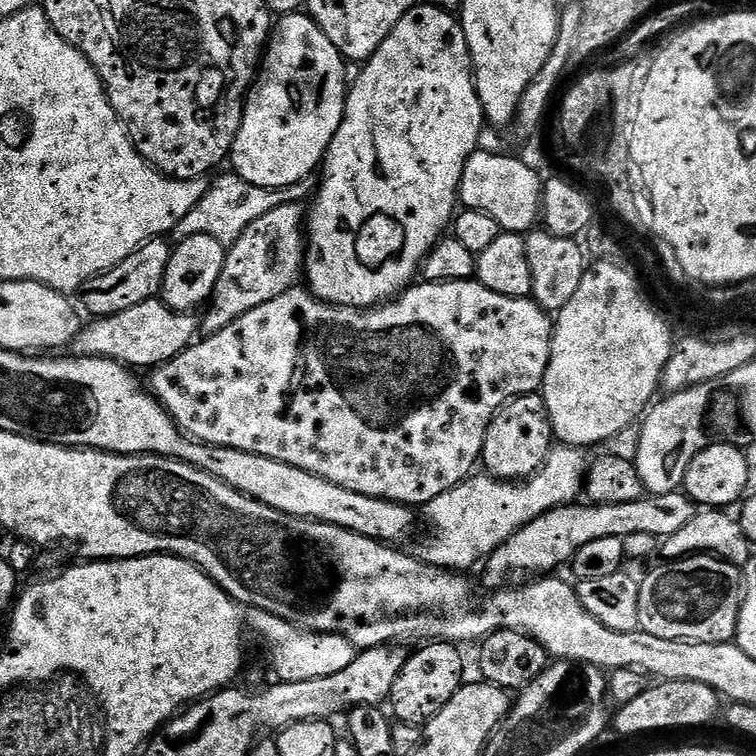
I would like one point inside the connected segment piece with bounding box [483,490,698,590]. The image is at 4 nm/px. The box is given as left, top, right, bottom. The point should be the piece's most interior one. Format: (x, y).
(536, 549)

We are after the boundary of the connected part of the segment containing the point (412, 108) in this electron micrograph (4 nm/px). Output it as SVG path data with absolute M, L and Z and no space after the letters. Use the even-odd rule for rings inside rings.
M430 2L417 3L397 22L394 30L390 30L386 42L382 42L382 46L378 46L375 54L363 61L362 65L358 82L354 82L347 89L344 98L344 117L330 142L328 153L324 155L322 165L324 177L320 180L316 201L313 202L312 208L310 204L310 211L306 216L306 255L302 260L302 272L306 280L308 276L306 284L312 295L325 300L328 304L337 304L347 308L374 308L386 304L396 299L417 279L415 276L418 276L424 261L447 233L444 231L447 228L449 231L453 223L458 211L462 170L466 170L466 162L481 147L480 131L486 128L484 107L476 93L472 55L468 52L464 27L460 25L459 19L453 13L443 12L441 8L435 8Z

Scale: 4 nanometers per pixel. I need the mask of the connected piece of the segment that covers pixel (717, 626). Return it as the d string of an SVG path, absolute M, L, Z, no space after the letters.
M697 554L685 556L683 560L660 562L657 568L650 569L640 580L640 593L638 594L639 631L654 634L654 638L727 644L736 639L741 599L741 569L737 565L728 563L727 560L722 560L718 556Z

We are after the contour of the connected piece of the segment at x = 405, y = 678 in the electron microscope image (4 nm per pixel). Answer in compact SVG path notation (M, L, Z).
M428 642L415 653L409 655L408 661L402 666L402 674L398 674L398 679L394 681L394 690L390 697L392 704L391 715L397 721L404 724L417 724L423 726L454 698L454 694L459 690L460 685L465 683L464 660L460 657L461 649L455 644L443 642Z

